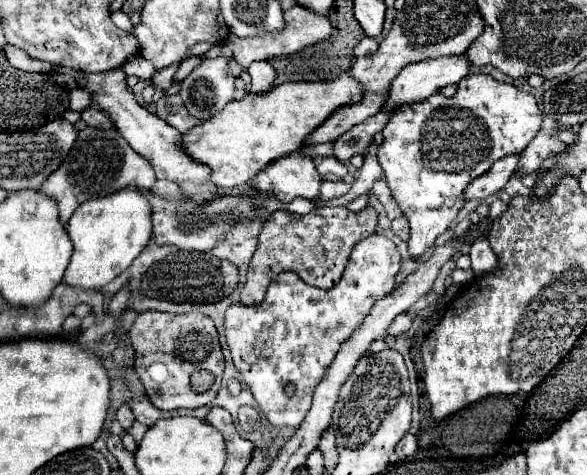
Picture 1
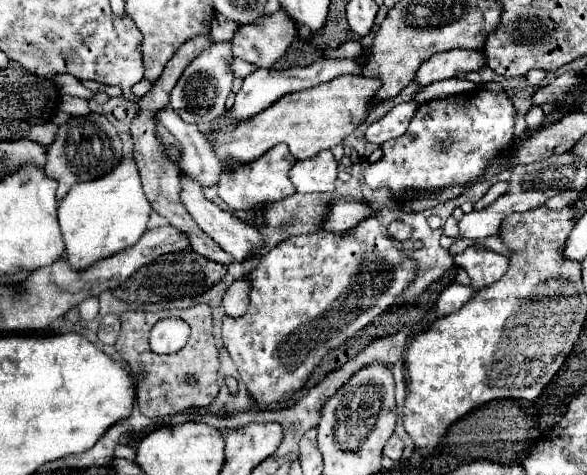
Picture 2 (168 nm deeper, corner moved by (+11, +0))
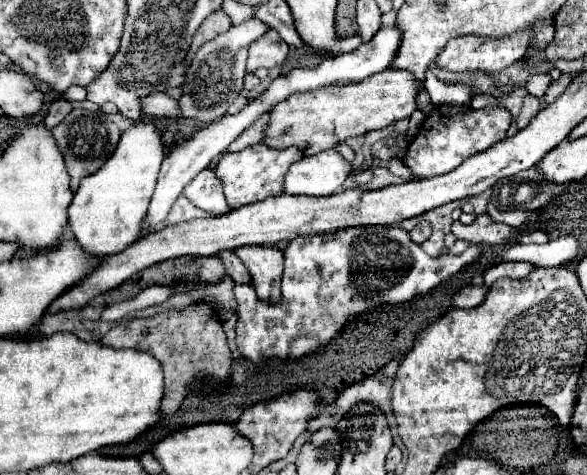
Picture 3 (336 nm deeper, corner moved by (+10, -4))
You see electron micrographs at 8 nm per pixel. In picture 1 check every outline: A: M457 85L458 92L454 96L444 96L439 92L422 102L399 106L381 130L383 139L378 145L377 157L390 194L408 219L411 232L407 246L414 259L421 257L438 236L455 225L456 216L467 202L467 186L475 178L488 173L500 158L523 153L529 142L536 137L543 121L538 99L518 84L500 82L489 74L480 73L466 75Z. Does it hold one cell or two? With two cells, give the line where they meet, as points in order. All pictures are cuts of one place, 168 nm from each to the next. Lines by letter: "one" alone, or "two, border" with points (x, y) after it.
A: one

